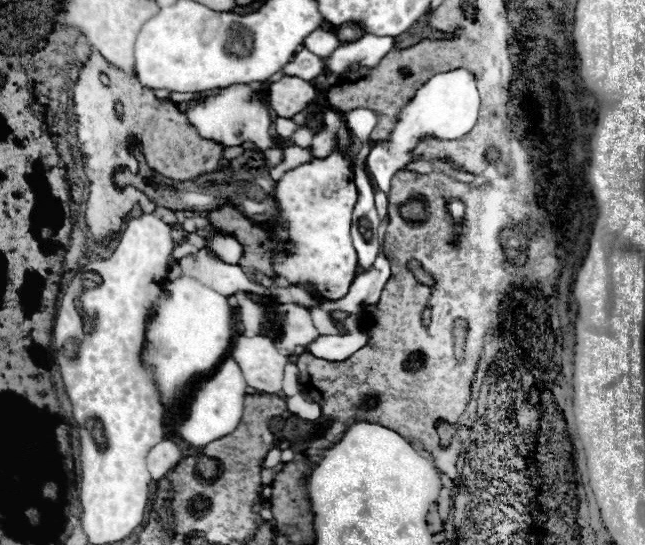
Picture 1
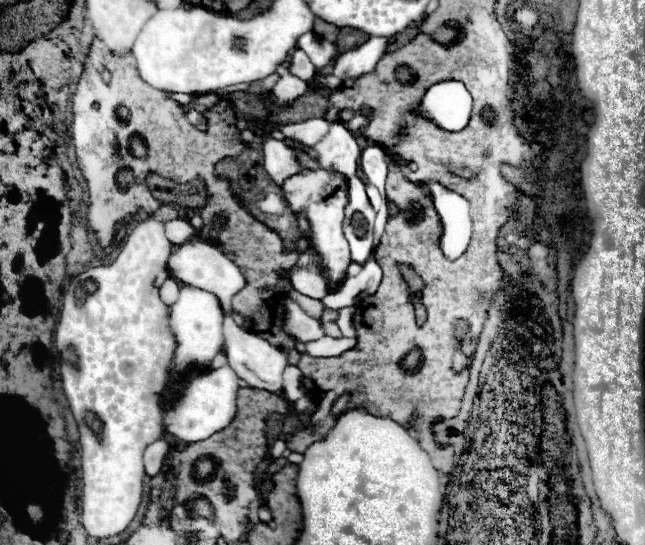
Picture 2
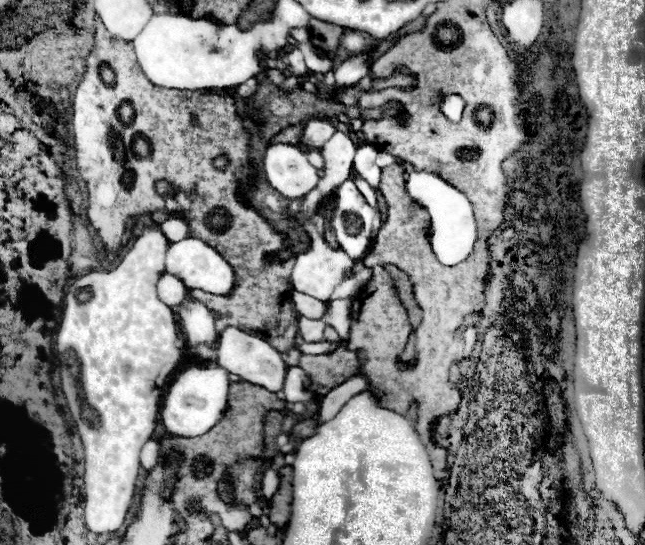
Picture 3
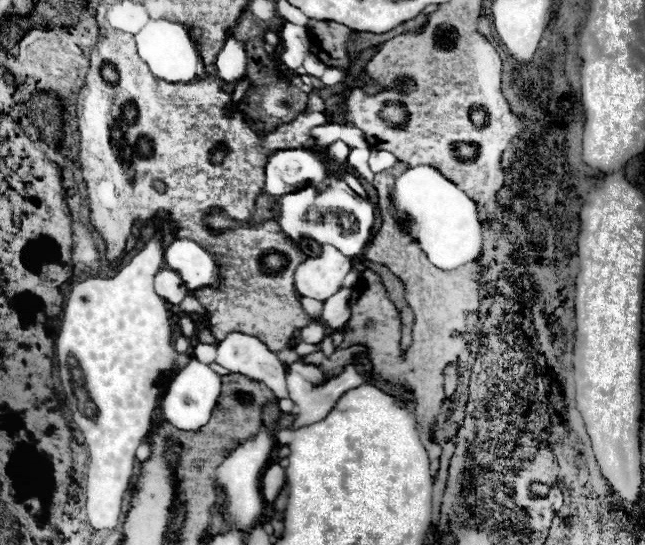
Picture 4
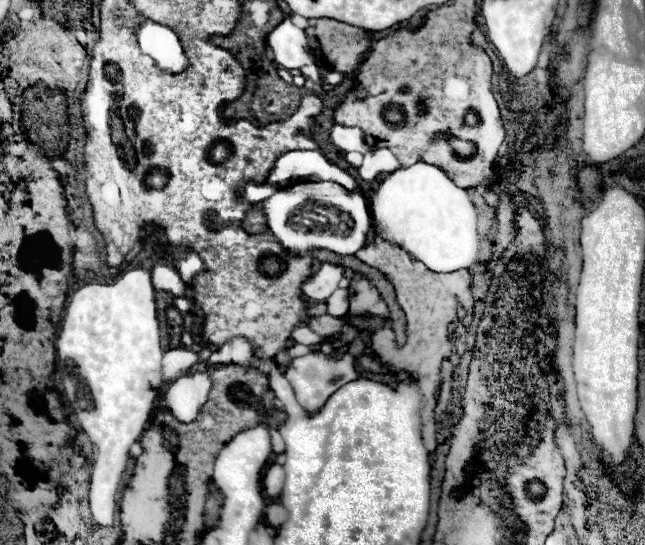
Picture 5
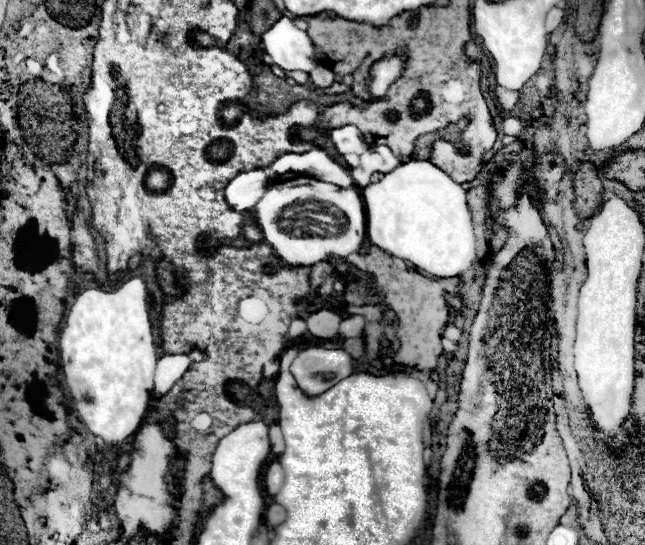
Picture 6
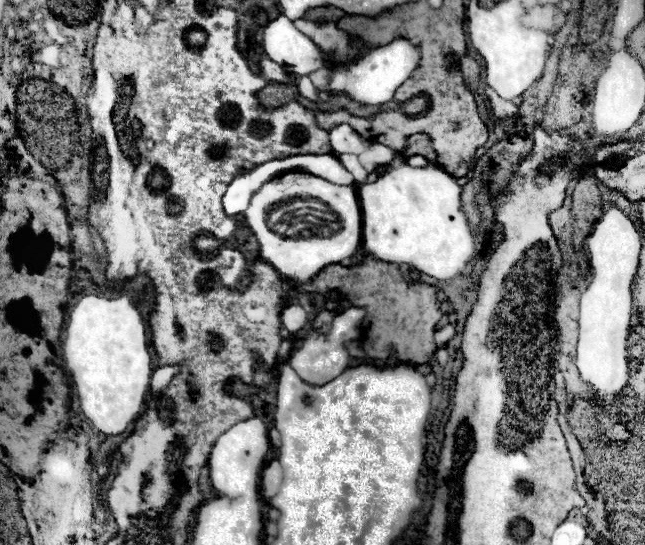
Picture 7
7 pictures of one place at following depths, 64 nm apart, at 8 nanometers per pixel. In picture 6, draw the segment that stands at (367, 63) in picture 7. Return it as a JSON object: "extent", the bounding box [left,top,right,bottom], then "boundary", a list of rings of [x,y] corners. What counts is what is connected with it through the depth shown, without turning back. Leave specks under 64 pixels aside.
{"extent":[372,58,404,98],"boundary":[[[392,58],[392,60],[382,60],[378,64],[372,66],[372,98],[384,98],[388,92],[388,86],[400,76],[400,72],[404,70],[404,64],[400,58]]]}

